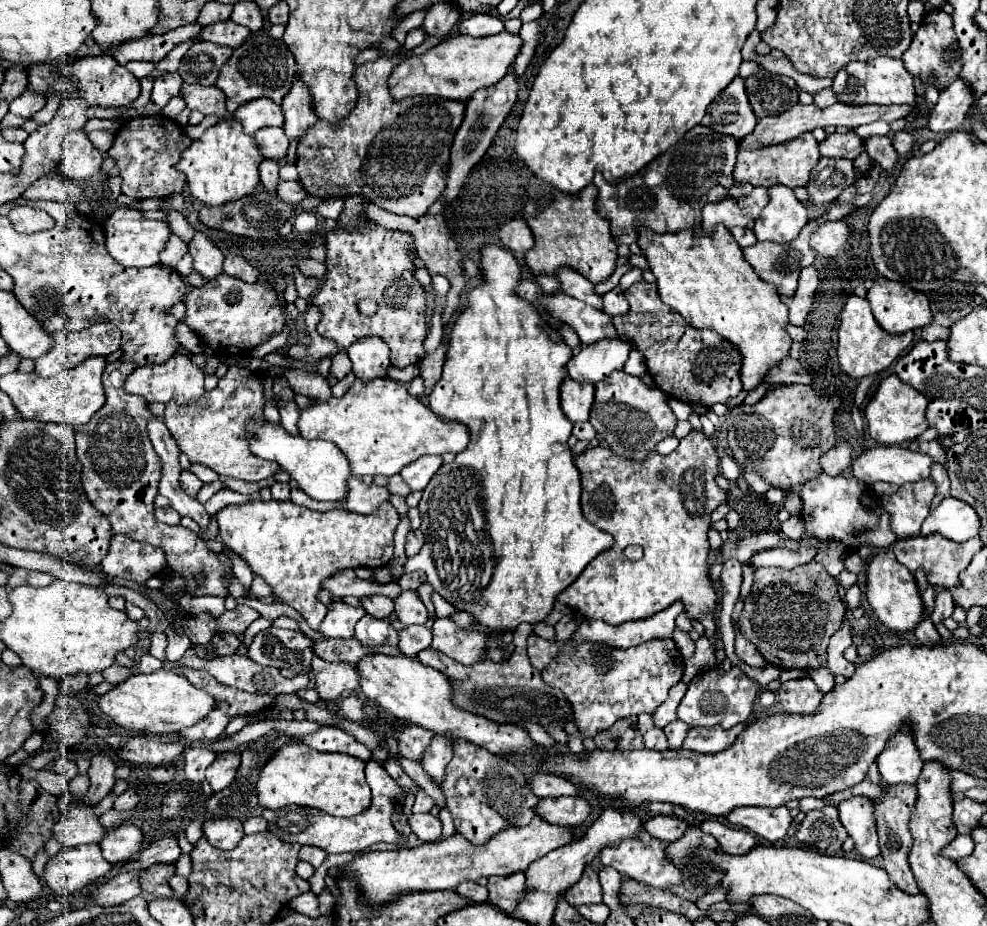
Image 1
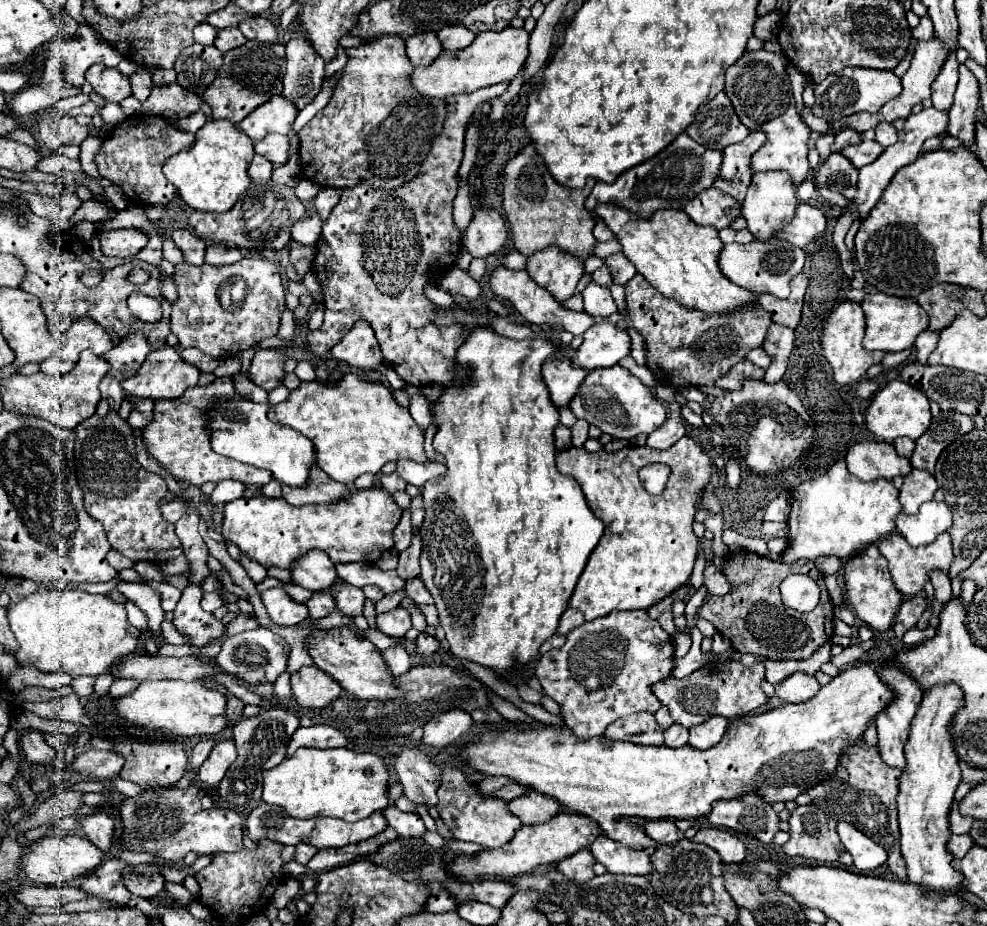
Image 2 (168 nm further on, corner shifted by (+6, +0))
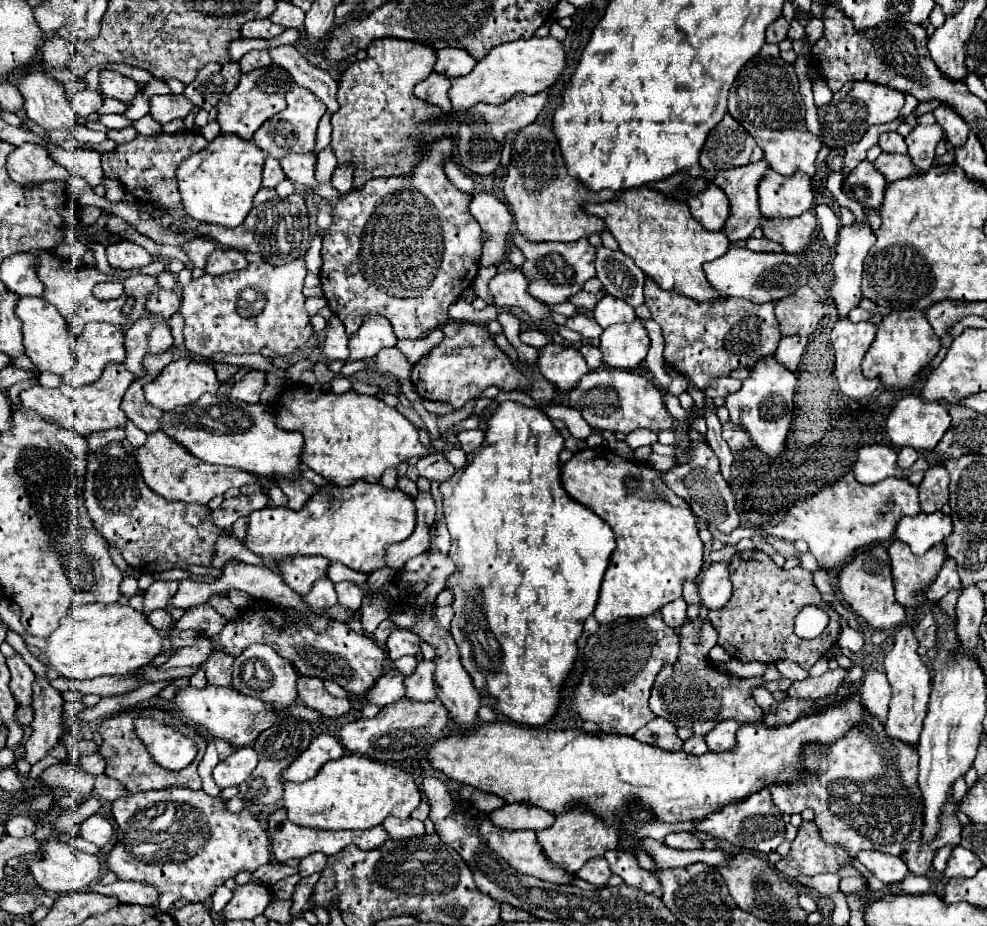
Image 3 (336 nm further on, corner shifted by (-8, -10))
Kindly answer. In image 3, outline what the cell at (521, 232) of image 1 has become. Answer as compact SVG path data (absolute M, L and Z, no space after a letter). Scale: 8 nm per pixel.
M476 193L470 201L470 213L480 223L482 231L490 235L484 243L484 253L480 263L484 267L492 263L502 263L508 251L508 235L512 231L512 215L508 207L494 195Z

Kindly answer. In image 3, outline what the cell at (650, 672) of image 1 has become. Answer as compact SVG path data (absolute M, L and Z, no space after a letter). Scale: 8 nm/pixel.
M660 613L634 619L622 617L610 625L600 625L582 651L586 669L572 707L582 719L598 723L604 733L634 735L636 729L656 717L648 707L650 689L658 671L678 659L678 651L678 633L662 621Z

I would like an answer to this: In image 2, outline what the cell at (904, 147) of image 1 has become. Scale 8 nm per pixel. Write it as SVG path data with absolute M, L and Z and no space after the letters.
M880 123L876 127L876 141L884 147L890 147L896 143L896 129L890 123Z

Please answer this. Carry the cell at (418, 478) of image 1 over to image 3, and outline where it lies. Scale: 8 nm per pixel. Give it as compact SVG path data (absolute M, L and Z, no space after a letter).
M432 453L428 457L422 457L418 463L416 463L418 471L422 477L430 479L430 481L446 481L454 475L454 467L448 463L448 459L444 457L444 453Z

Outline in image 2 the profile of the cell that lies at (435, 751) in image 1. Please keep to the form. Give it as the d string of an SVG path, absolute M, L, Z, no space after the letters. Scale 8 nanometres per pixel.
M460 709L446 711L424 725L422 743L430 749L444 749L468 735L472 729L472 717Z

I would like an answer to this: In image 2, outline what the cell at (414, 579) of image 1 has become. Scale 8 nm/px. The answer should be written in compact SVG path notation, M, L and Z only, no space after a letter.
M398 589L398 591L386 595L382 601L378 601L378 603L376 603L376 611L378 611L378 613L392 611L392 609L396 609L396 607L400 605L400 601L402 601L404 597L406 597L406 589Z

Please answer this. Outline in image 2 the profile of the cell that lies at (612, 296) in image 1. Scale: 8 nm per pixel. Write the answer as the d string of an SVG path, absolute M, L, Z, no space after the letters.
M590 283L582 291L582 297L584 297L584 311L590 313L596 319L606 319L606 317L610 317L612 313L618 311L618 307L616 307L616 303L614 303L608 287Z

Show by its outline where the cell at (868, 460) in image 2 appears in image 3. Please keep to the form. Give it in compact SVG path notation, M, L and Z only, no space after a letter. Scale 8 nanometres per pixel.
M888 445L860 447L852 471L860 483L878 483L886 477L902 477L902 469L896 463L896 451Z

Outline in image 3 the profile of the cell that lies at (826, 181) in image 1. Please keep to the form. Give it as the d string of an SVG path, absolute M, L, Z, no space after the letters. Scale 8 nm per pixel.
M862 161L846 179L844 193L864 207L876 209L882 203L886 183L886 177L882 177L882 173L878 173L870 161Z

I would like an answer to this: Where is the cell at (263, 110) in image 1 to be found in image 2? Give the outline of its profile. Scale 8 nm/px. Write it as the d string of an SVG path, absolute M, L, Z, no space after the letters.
M278 95L278 97L272 97L272 101L266 101L264 105L260 105L260 109L254 109L248 117L244 117L244 121L240 121L238 127L252 141L260 141L268 133L290 135L290 139L296 139L296 135L290 133L292 131L290 127L296 115L298 115L298 109L290 101L284 101L282 95Z

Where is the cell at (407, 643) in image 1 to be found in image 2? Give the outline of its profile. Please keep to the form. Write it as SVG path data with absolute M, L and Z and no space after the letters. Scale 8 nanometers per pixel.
M398 639L398 641L394 641L392 647L388 647L386 651L382 651L382 657L390 665L394 677L400 677L402 673L406 673L412 667L412 659L410 659L410 655L408 655L408 651L406 651L406 647L404 647L402 641L404 639Z

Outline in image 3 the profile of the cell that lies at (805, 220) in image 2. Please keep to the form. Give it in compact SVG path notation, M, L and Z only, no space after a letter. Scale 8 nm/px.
M806 211L794 219L760 217L760 229L762 229L764 237L784 245L786 253L800 253L806 247L814 227L816 227L816 217L810 211Z

